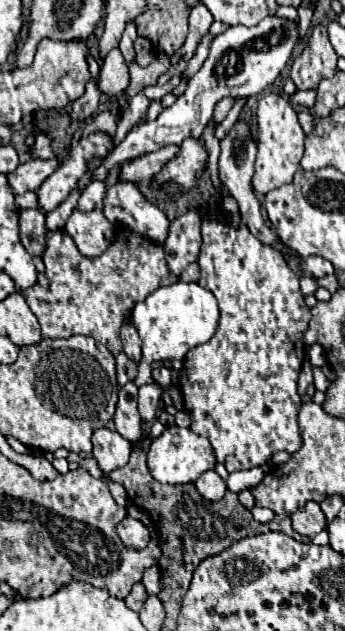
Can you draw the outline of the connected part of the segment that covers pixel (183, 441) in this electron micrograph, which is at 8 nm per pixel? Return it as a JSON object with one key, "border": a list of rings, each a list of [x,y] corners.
{"border":[[[171,426],[159,438],[153,440],[147,456],[147,464],[153,478],[163,484],[189,484],[189,482],[195,482],[203,472],[213,470],[217,464],[217,458],[215,458],[213,446],[209,444],[209,440],[205,440],[205,436],[197,436],[189,428]]]}

